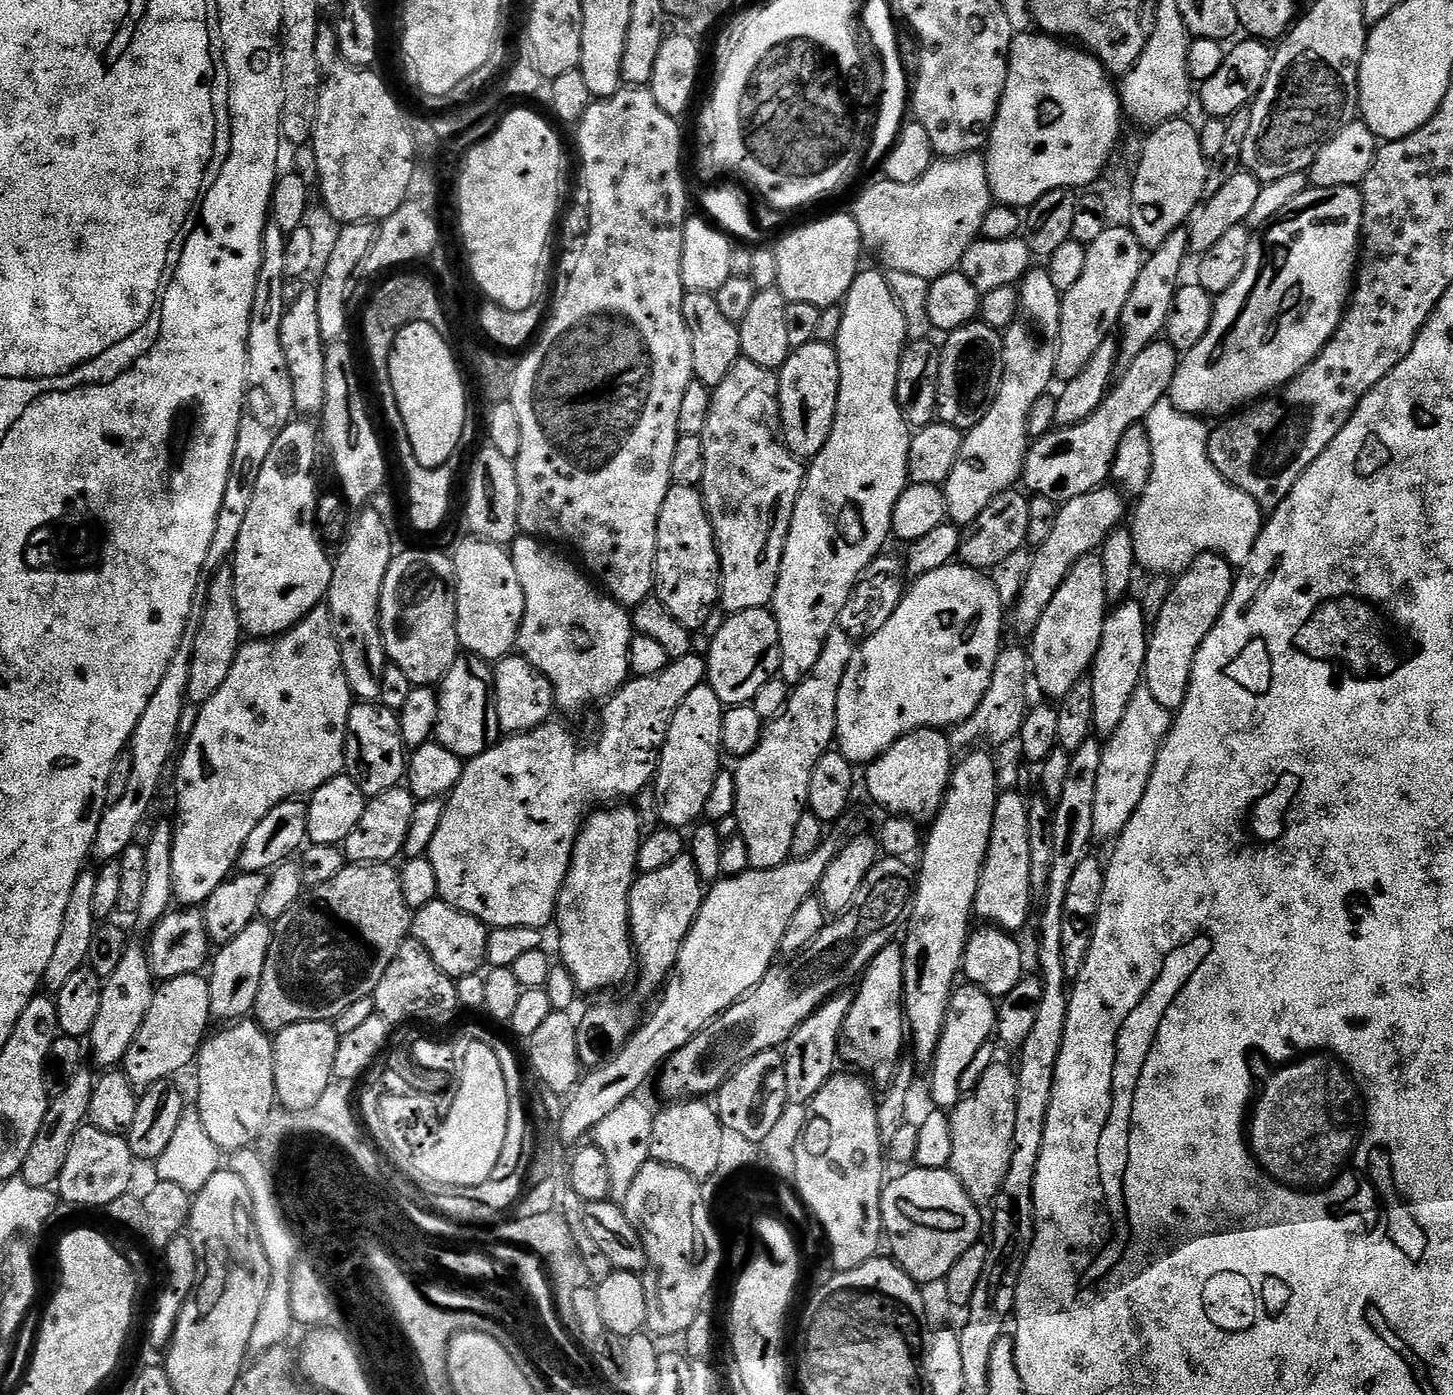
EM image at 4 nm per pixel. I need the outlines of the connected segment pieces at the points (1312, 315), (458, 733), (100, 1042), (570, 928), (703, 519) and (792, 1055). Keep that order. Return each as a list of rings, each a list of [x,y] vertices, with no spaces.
[[[1310,186],[1295,196],[1267,229],[1268,237],[1260,248],[1260,257],[1249,259],[1247,267],[1242,270],[1242,278],[1238,278],[1238,282],[1215,301],[1206,338],[1183,353],[1170,393],[1174,407],[1189,416],[1224,418],[1283,389],[1285,384],[1299,376],[1300,371],[1331,342],[1336,327],[1344,319],[1354,291],[1354,273],[1362,252],[1363,231],[1364,194],[1359,187]]]
[[[461,654],[456,657],[454,666],[450,666],[438,685],[440,701],[435,739],[465,762],[483,754],[490,747],[488,735],[492,731],[495,733],[500,727],[492,690],[492,674],[489,661],[482,660],[479,656]]]
[[[129,943],[126,954],[122,954],[122,962],[118,965],[118,970],[114,970],[114,974],[106,977],[103,985],[102,1006],[98,1009],[98,1019],[88,1031],[86,1044],[90,1049],[91,1063],[93,1060],[102,1068],[100,1070],[112,1070],[123,1065],[156,993],[157,985],[150,970],[145,945]]]
[[[612,806],[609,812],[596,810],[580,827],[572,861],[556,903],[554,928],[560,931],[559,963],[569,972],[577,989],[584,992],[600,992],[620,984],[634,972],[632,929],[628,926],[628,896],[636,882],[638,850],[642,839],[642,821],[635,807]]]
[[[673,486],[666,494],[666,502],[662,502],[656,535],[654,596],[691,633],[701,631],[712,611],[717,611],[720,602],[720,555],[700,488]]]
[[[837,993],[795,1031],[784,1046],[784,1069],[786,1070],[786,1090],[789,1103],[805,1107],[818,1094],[831,1076],[835,1075],[836,1060],[842,1043],[845,1020],[849,1016],[852,996]]]

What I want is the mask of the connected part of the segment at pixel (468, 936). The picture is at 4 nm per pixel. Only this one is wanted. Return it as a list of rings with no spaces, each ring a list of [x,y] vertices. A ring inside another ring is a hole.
[[[437,898],[430,906],[415,909],[412,918],[411,939],[421,944],[438,966],[453,980],[463,981],[463,976],[472,976],[486,964],[486,942],[489,929],[479,920],[465,912],[459,912],[445,900]]]

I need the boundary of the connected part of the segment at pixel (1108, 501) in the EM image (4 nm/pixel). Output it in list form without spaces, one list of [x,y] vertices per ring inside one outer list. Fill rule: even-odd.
[[[1112,486],[1096,488],[1090,494],[1072,498],[1057,511],[1053,533],[1046,541],[1035,547],[1031,555],[1029,570],[1021,586],[1021,592],[1010,610],[1010,632],[1016,636],[1031,637],[1038,622],[1050,604],[1058,586],[1068,577],[1069,570],[1084,556],[1095,553],[1112,531],[1117,529],[1124,512],[1125,499]]]

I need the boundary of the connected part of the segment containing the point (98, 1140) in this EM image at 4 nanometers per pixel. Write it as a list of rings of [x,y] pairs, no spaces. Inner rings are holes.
[[[91,1126],[80,1128],[78,1134],[74,1134],[74,1142],[70,1142],[66,1166],[62,1166],[58,1181],[59,1199],[76,1208],[107,1209],[114,1198],[128,1194],[133,1187],[132,1164],[134,1165],[134,1157],[123,1135],[107,1133]]]

